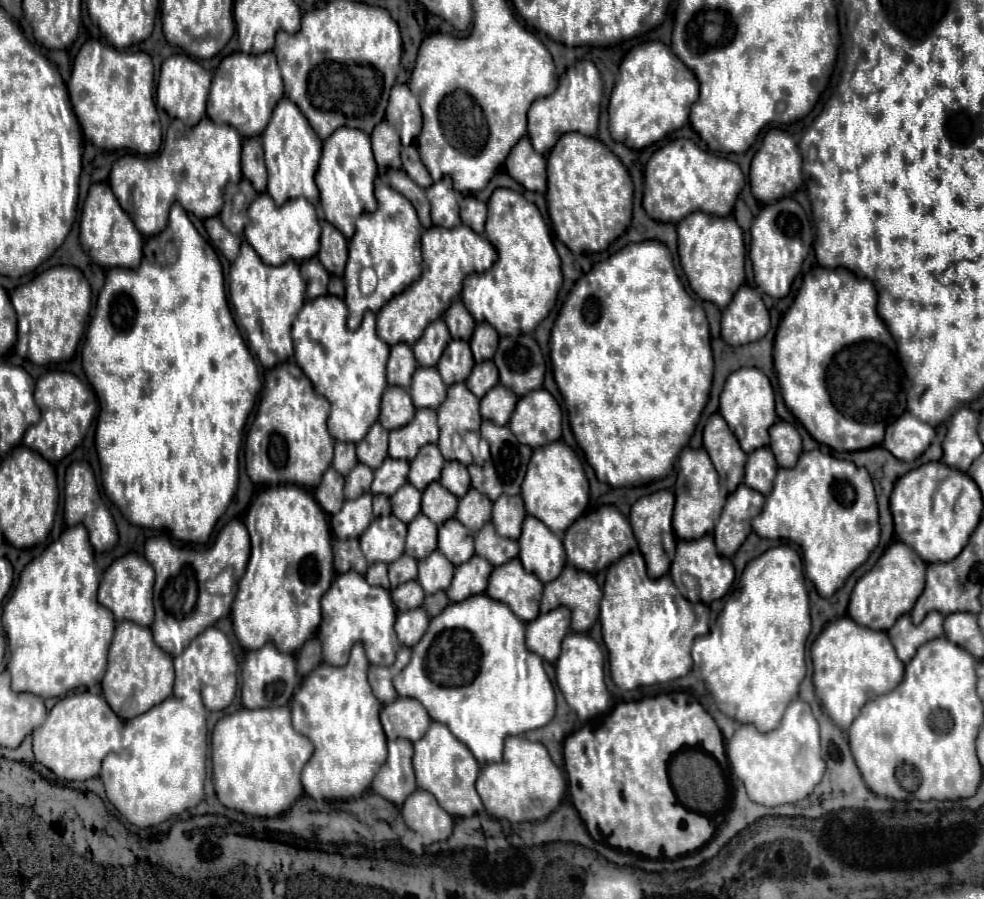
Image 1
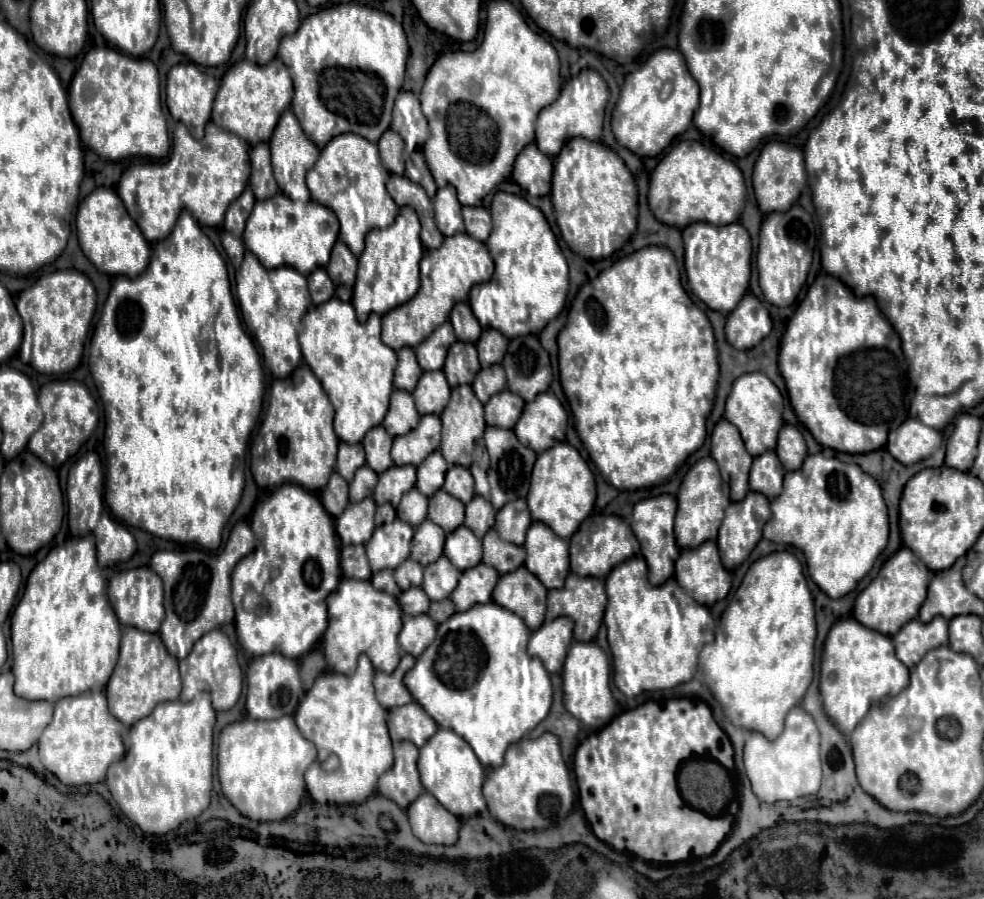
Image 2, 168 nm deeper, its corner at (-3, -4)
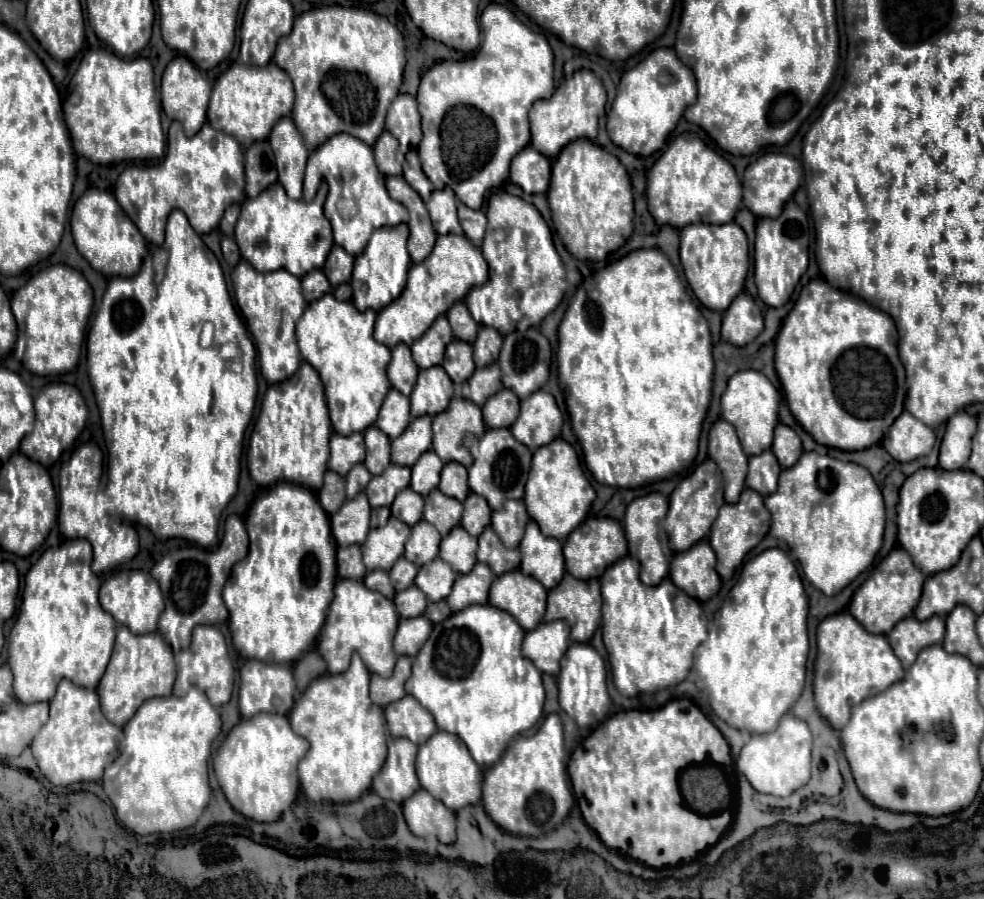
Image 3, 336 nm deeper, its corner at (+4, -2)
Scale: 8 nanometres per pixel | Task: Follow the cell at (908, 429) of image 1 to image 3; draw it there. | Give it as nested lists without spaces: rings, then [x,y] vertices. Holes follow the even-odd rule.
[[[904,411],[890,427],[888,435],[882,439],[884,449],[896,461],[914,461],[922,455],[928,455],[934,447],[936,435],[922,421]]]

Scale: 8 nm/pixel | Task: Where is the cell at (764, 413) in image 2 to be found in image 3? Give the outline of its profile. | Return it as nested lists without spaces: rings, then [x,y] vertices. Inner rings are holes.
[[[748,369],[748,371],[738,371],[730,377],[728,387],[722,395],[722,419],[734,425],[738,439],[748,457],[758,455],[772,447],[774,427],[778,423],[778,403],[780,403],[778,389],[760,371]]]

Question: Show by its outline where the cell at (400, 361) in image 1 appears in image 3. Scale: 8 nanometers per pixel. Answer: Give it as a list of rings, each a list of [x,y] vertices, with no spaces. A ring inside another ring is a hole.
[[[400,343],[398,347],[392,349],[392,361],[386,369],[386,375],[394,389],[402,391],[404,395],[410,395],[410,391],[416,383],[416,377],[418,377],[418,367],[412,361],[408,345]]]

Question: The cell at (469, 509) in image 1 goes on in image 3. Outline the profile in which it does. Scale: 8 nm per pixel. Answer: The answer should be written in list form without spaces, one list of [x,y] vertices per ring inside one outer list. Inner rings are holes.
[[[470,493],[470,495],[466,497],[466,501],[464,501],[462,527],[464,527],[470,535],[478,537],[478,535],[484,531],[484,527],[490,525],[490,515],[492,515],[492,509],[488,507],[486,499],[482,499],[480,495]]]

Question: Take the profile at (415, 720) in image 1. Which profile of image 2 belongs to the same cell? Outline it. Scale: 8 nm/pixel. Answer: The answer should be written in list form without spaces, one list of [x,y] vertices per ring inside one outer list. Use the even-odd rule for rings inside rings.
[[[415,701],[389,709],[389,735],[393,741],[411,741],[421,747],[437,731],[437,723]]]

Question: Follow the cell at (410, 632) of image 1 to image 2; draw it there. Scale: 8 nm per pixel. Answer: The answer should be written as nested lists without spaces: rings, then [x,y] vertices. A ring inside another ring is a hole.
[[[429,615],[405,617],[403,629],[399,633],[399,647],[403,653],[419,657],[431,643],[437,633],[437,623]]]

